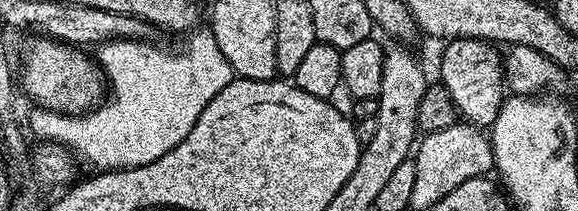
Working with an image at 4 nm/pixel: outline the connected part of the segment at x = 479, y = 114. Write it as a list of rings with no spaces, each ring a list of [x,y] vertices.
[[[453,38],[445,46],[448,47],[445,48],[444,55],[440,58],[439,81],[446,88],[446,92],[450,96],[452,103],[456,105],[457,115],[465,123],[477,128],[491,127],[506,97],[501,51],[496,51],[499,49],[493,43],[483,42],[480,38]]]

